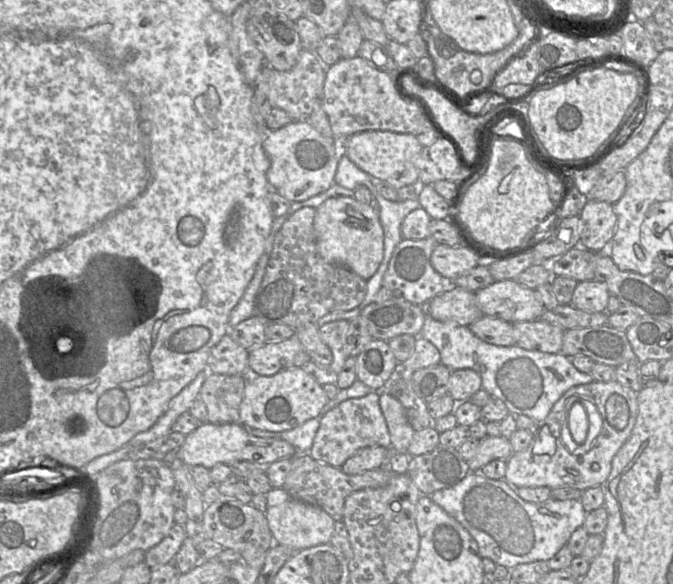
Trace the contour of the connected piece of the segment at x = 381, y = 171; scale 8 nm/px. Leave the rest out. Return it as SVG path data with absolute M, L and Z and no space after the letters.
M366 130L355 133L339 142L342 154L345 154L357 167L369 175L388 182L396 189L418 184L418 170L415 167L415 160L423 147L415 135L383 130Z

